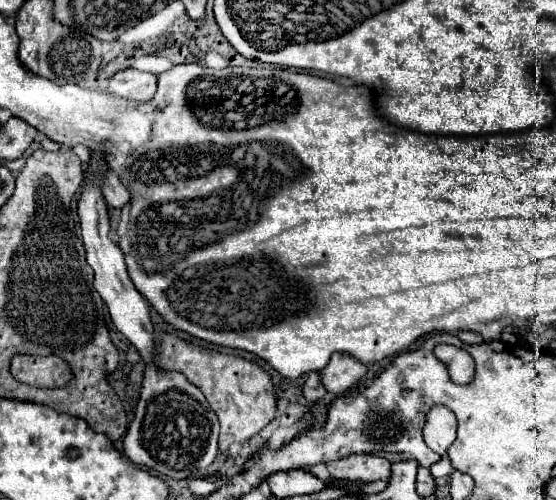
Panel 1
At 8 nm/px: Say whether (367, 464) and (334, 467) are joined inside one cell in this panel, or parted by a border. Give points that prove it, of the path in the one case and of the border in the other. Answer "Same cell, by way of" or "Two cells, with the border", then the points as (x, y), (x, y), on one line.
Same cell, by way of (371, 470)

